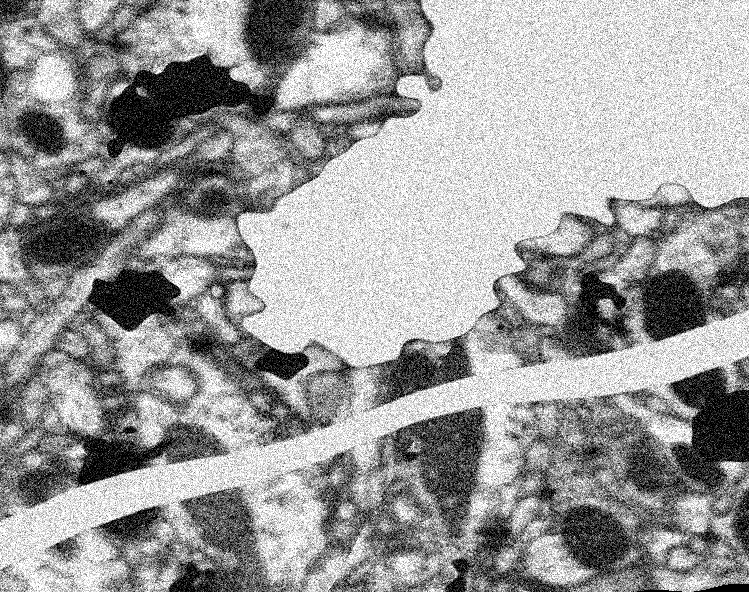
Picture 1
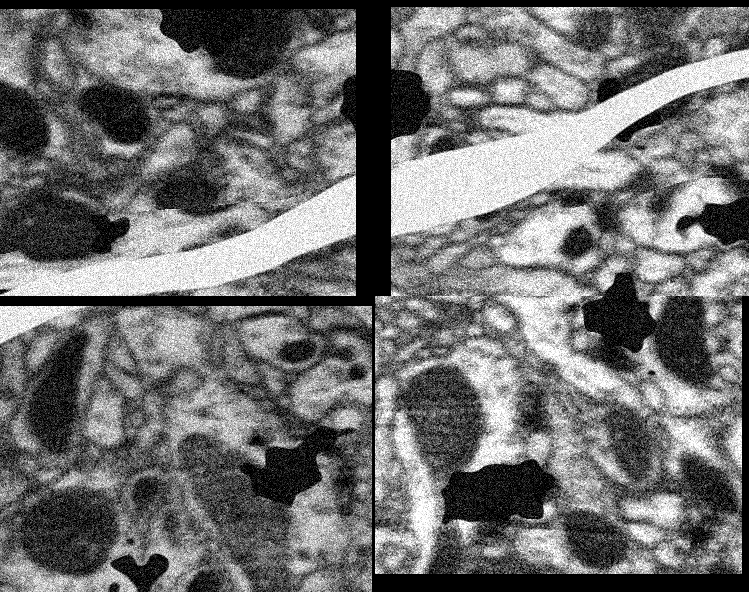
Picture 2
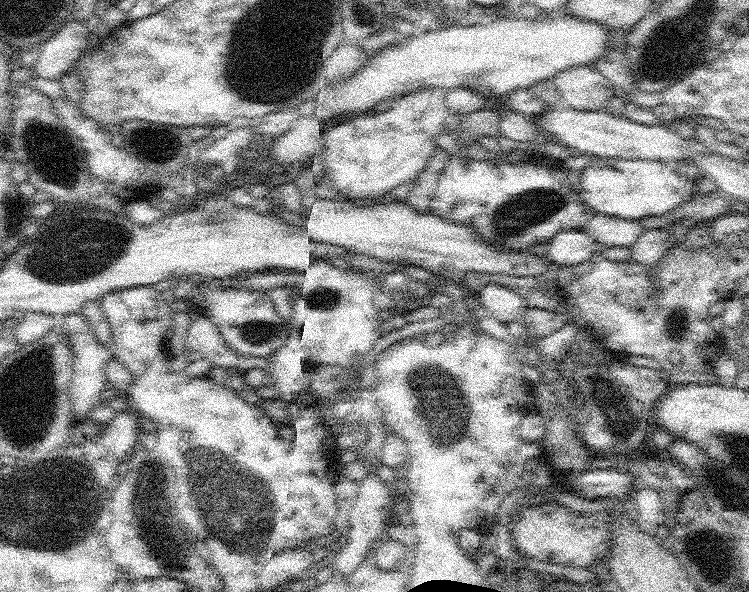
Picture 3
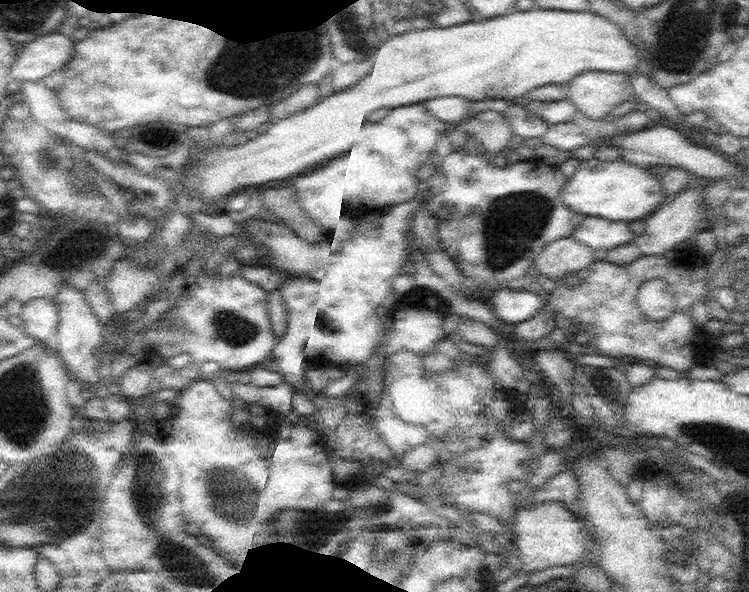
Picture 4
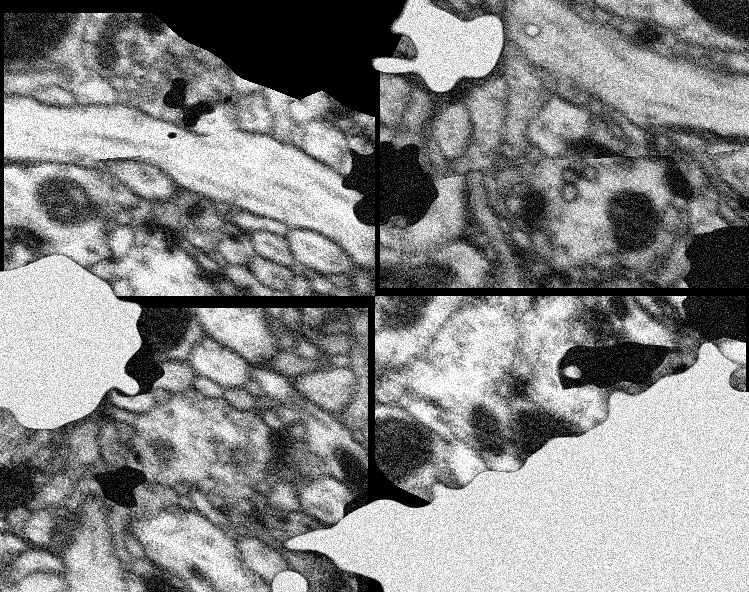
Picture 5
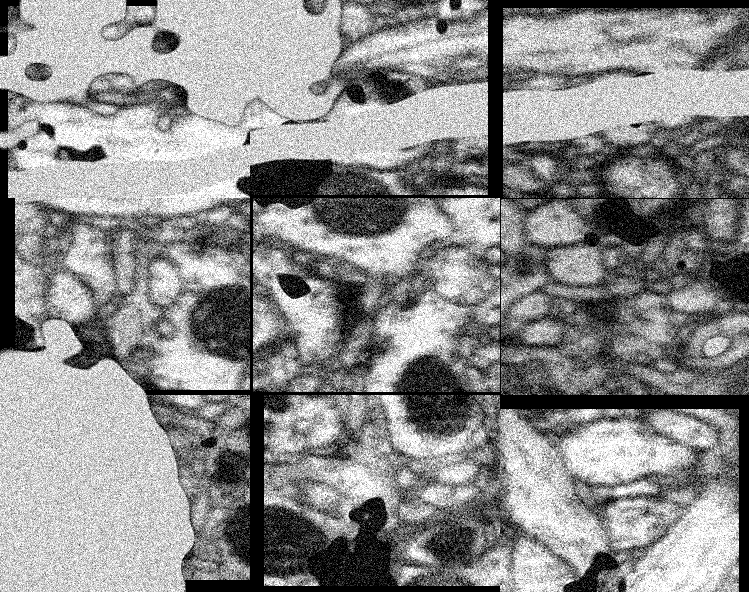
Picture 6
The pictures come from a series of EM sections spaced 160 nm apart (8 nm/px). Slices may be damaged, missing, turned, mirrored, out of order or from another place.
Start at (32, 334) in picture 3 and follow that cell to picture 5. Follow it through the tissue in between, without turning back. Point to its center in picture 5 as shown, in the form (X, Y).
(452, 127)

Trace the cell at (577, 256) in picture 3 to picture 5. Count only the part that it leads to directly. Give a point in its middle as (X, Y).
(172, 377)

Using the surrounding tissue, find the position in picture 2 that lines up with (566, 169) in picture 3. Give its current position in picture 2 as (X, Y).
(598, 209)

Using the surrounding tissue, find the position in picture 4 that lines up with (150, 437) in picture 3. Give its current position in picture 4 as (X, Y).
(148, 436)

